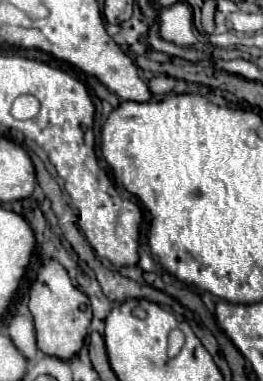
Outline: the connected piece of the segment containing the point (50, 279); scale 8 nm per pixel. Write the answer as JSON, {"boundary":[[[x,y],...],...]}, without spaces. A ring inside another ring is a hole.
{"boundary":[[[51,260],[37,274],[31,290],[29,290],[29,310],[35,320],[37,332],[37,348],[53,358],[69,362],[83,348],[87,328],[91,324],[91,302],[89,298],[69,280],[65,268]]]}

